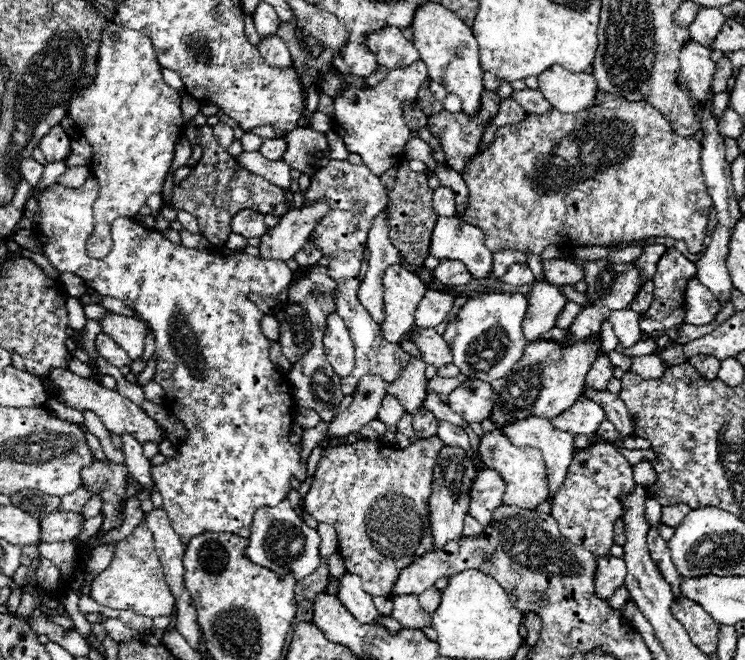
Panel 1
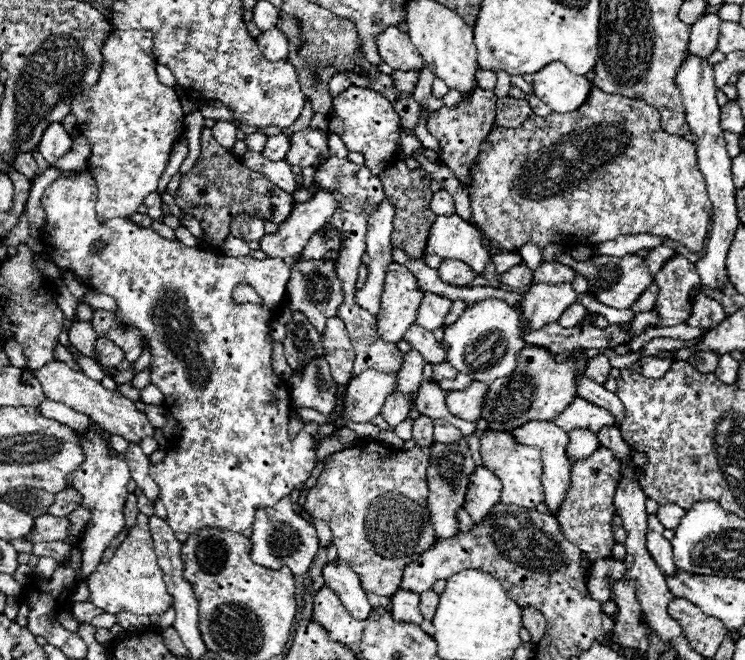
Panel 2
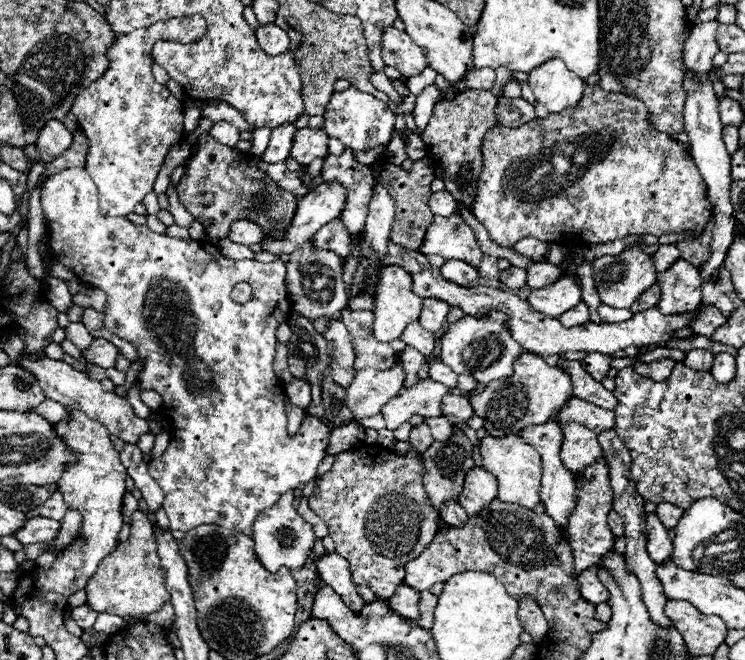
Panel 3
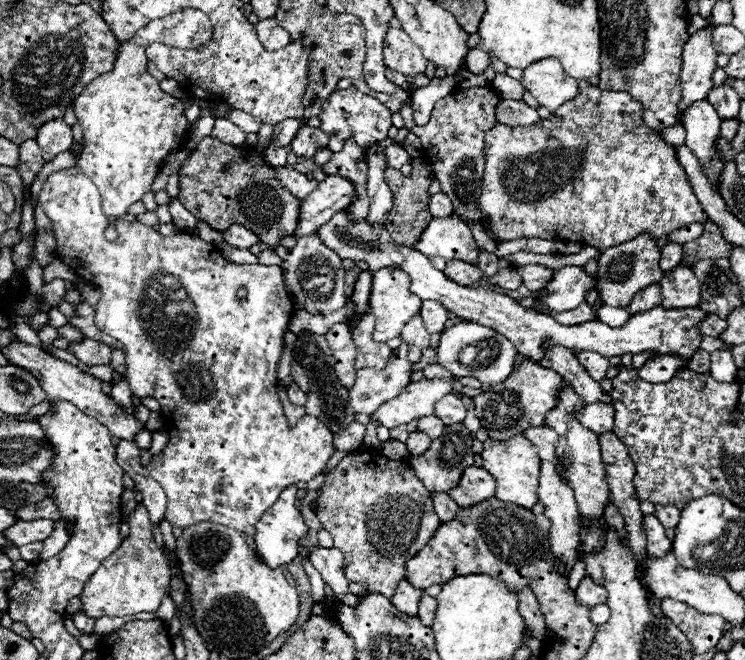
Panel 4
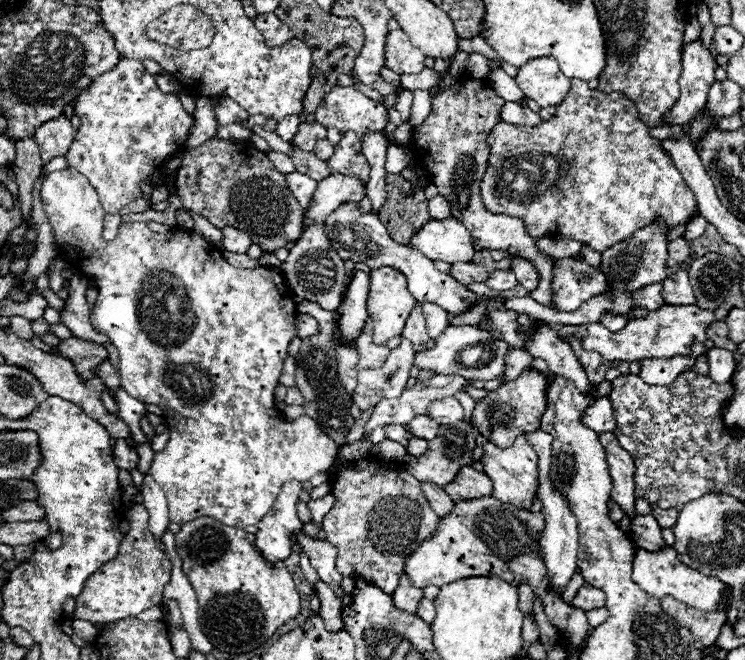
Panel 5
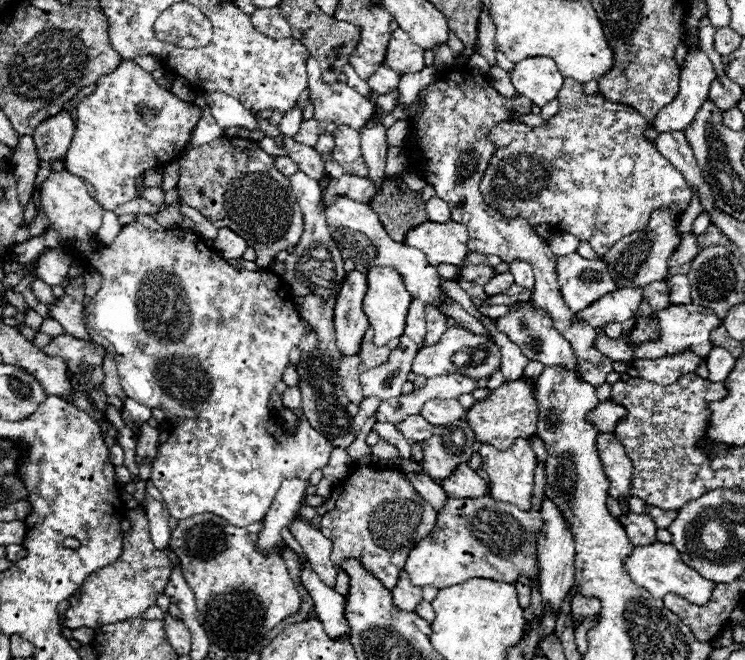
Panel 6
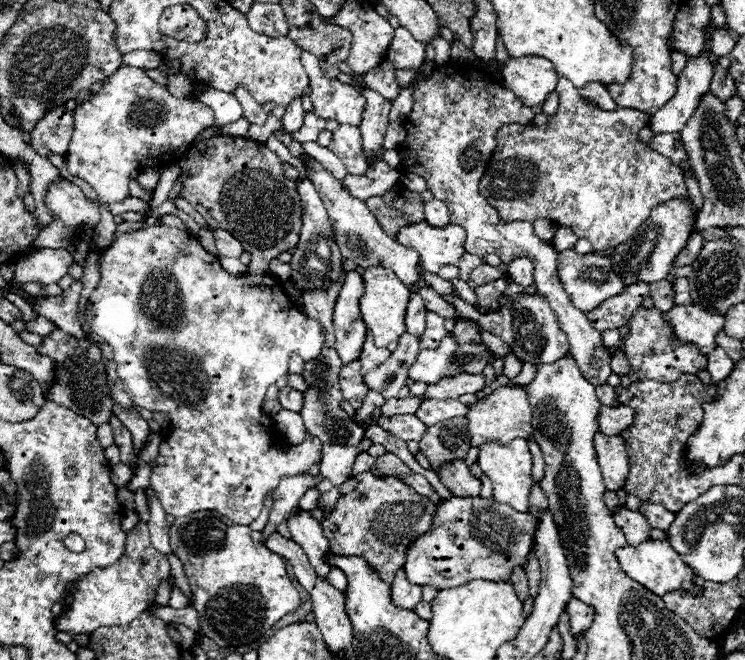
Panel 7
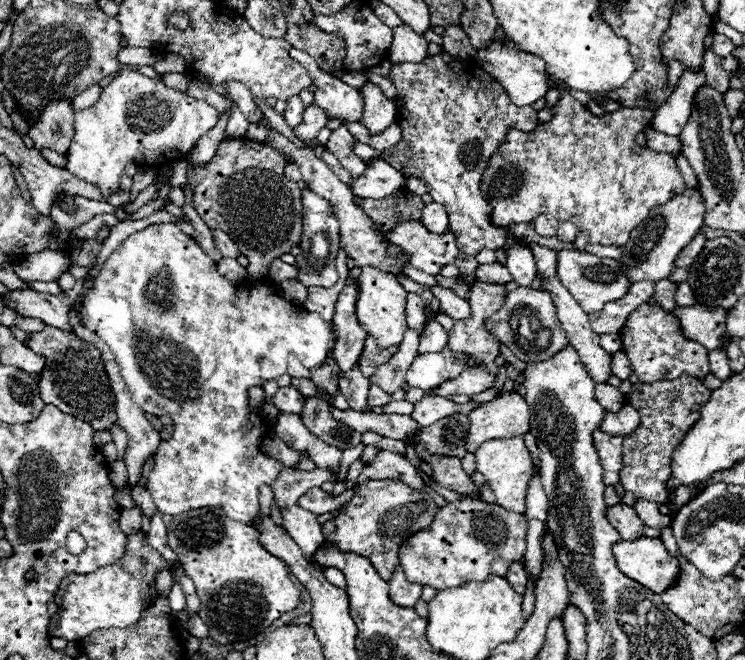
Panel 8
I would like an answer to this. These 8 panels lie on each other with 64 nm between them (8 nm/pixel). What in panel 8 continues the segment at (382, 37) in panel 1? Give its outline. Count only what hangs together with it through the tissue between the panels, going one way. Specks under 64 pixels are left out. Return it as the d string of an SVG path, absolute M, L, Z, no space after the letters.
M398 26L392 30L394 32L394 38L392 38L392 44L388 48L388 60L392 64L400 64L400 62L412 62L412 64L418 64L426 58L426 48L428 48L428 42L414 34L412 28L408 26Z

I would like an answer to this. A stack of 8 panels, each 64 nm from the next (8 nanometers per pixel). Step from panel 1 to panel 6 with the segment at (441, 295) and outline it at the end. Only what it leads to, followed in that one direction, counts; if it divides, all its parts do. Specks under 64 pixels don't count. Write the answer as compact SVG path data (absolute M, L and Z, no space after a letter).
M426 304L424 308L424 318L426 318L426 340L422 346L432 346L440 340L440 336L446 332L446 316L438 310L434 304Z

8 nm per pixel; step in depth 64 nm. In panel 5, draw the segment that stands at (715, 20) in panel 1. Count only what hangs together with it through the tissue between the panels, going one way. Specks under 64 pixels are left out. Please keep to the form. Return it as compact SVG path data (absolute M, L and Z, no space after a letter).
M702 40L690 42L682 52L682 74L680 74L680 98L668 112L668 124L686 126L692 116L706 106L706 96L714 84L716 60Z

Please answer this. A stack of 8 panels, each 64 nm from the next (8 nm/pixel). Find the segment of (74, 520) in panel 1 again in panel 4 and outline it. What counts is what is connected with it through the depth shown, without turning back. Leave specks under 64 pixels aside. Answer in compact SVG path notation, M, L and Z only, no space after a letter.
M38 518L32 522L16 522L14 526L10 526L4 536L8 540L12 540L16 546L22 544L30 544L30 542L44 542L46 538L50 538L50 534L54 532L54 520L46 520L46 518Z

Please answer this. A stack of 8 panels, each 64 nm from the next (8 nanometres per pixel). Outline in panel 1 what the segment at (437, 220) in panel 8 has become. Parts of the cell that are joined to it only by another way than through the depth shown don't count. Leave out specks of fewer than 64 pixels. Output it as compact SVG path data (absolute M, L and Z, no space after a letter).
M438 186L434 190L434 198L432 198L432 208L434 212L438 212L438 216L454 216L456 214L456 202L454 202L454 192L446 186Z

